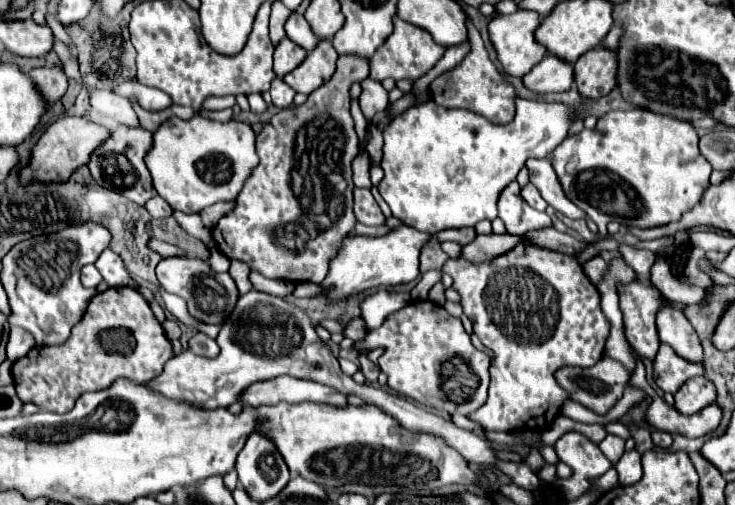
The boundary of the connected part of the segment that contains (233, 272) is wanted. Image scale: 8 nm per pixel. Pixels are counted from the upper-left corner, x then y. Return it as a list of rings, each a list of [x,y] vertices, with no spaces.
[[[235,259],[231,261],[229,275],[235,279],[235,285],[237,285],[237,289],[239,289],[241,295],[253,289],[253,285],[251,285],[251,281],[249,281],[249,271],[251,271],[251,269],[247,267],[247,263],[243,263],[243,261],[235,261]]]

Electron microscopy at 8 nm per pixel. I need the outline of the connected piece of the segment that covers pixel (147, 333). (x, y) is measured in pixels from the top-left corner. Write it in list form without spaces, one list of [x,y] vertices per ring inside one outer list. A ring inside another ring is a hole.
[[[111,287],[91,299],[83,319],[73,327],[71,337],[63,345],[33,347],[25,357],[13,363],[11,371],[17,395],[23,403],[35,403],[51,413],[67,413],[77,397],[87,391],[105,389],[117,377],[127,377],[135,383],[149,383],[163,371],[163,365],[171,357],[171,343],[141,293],[131,287]],[[103,333],[123,333],[127,335],[127,341],[121,339],[121,343],[135,343],[135,349],[127,355],[107,353],[99,339]]]

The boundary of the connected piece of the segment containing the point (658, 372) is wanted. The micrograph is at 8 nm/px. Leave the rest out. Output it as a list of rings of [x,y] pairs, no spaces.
[[[665,343],[661,345],[657,357],[653,359],[653,379],[657,387],[663,389],[665,393],[677,393],[677,389],[687,379],[703,375],[703,371],[705,371],[703,363],[691,363],[675,355],[675,351],[671,351],[671,347],[667,347]]]

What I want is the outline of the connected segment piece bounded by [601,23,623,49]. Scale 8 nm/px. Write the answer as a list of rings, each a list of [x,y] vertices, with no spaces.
[[[615,23],[613,27],[611,27],[611,31],[607,33],[607,37],[603,39],[603,47],[609,47],[609,49],[617,49],[619,47],[619,39],[621,39],[621,35],[623,35],[623,29],[621,29],[621,23]]]

